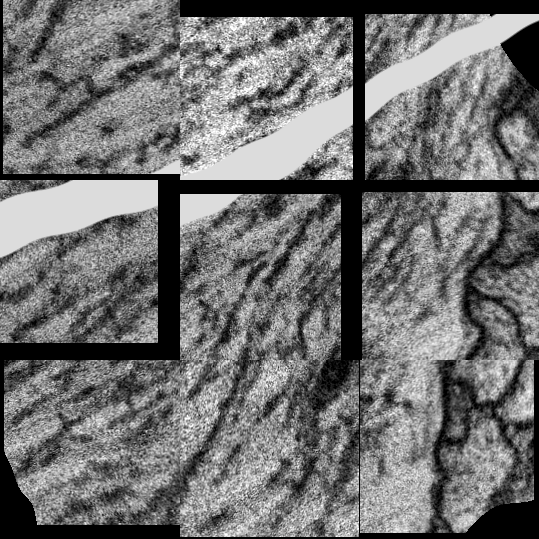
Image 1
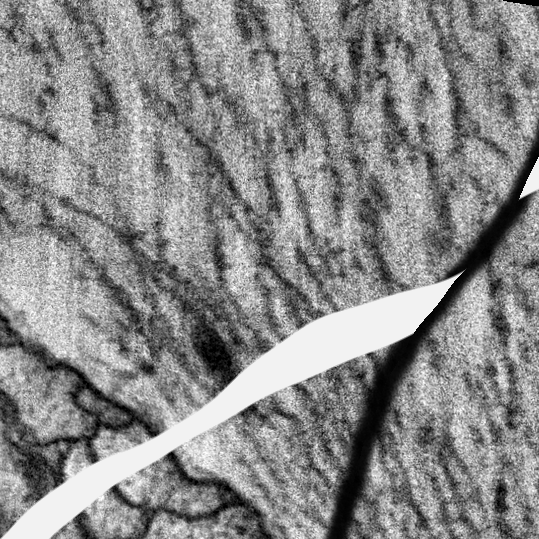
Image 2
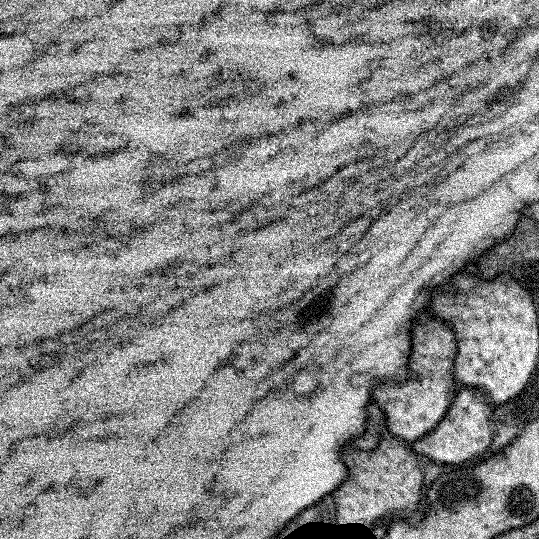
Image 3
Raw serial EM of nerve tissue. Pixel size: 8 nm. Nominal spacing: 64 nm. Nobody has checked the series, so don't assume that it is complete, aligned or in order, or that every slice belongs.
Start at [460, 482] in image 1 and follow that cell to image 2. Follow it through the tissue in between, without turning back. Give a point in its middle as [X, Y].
[42, 397]

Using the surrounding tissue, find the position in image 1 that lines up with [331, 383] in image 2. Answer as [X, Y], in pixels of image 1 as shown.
[284, 301]

